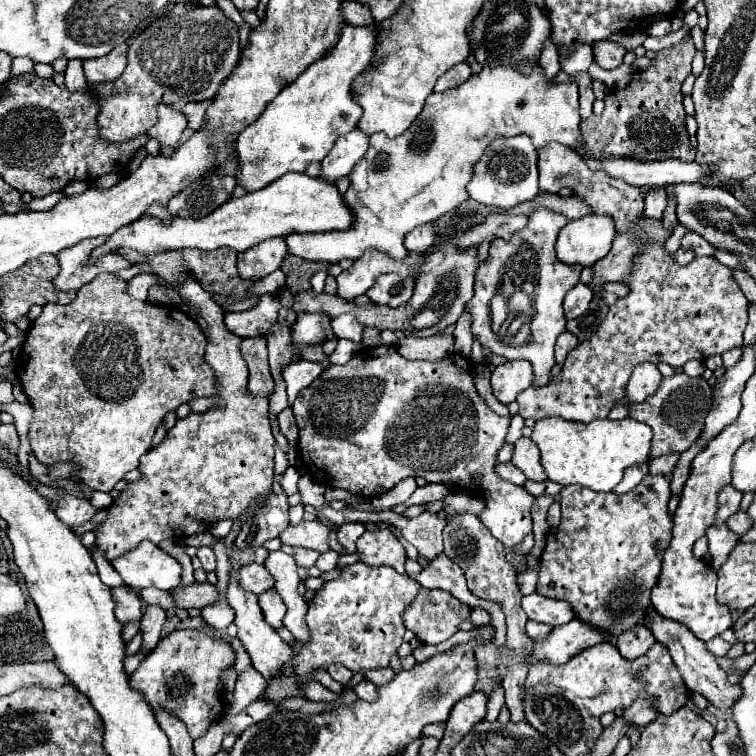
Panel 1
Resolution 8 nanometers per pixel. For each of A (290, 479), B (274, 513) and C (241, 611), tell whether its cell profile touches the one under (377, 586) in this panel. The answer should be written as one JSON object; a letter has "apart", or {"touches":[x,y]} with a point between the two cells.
{"A":"apart","B":"apart","C":{"touches":[293,657]}}

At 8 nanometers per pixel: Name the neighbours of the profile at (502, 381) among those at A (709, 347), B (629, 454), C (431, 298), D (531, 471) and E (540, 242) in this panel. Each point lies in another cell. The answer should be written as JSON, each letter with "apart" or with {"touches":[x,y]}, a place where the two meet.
{"A":{"touches":[522,390]},"B":"apart","C":"apart","D":"apart","E":{"touches":[529,363]}}

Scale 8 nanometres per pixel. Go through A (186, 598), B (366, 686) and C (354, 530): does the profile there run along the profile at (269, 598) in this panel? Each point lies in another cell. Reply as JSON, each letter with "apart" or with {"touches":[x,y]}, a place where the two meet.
{"A":"apart","B":"apart","C":"apart"}

